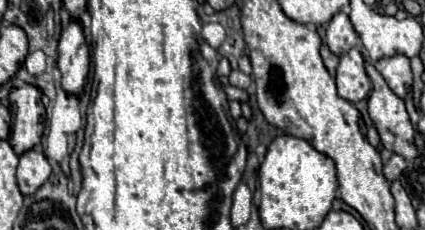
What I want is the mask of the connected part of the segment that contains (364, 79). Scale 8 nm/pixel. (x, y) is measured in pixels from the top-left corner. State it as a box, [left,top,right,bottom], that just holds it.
[336,48,372,102]

